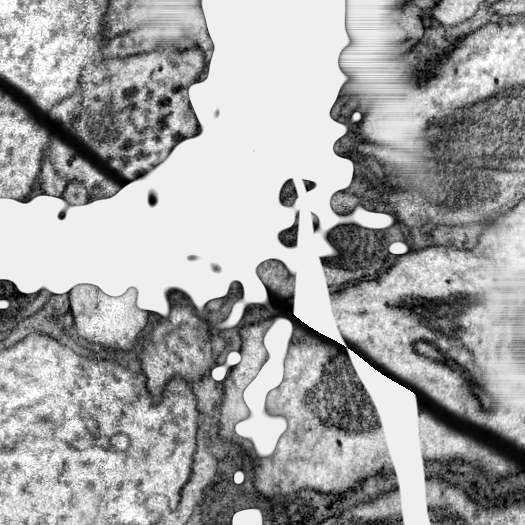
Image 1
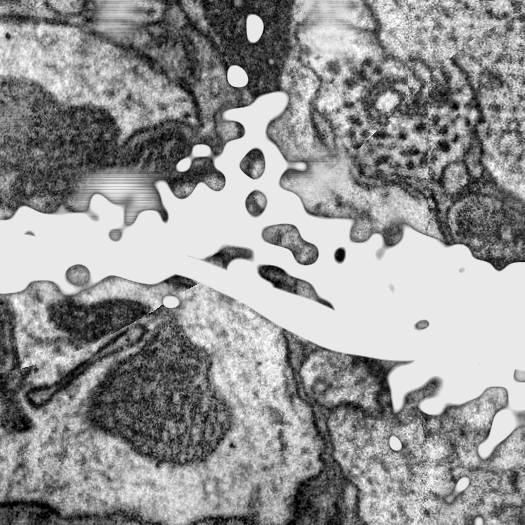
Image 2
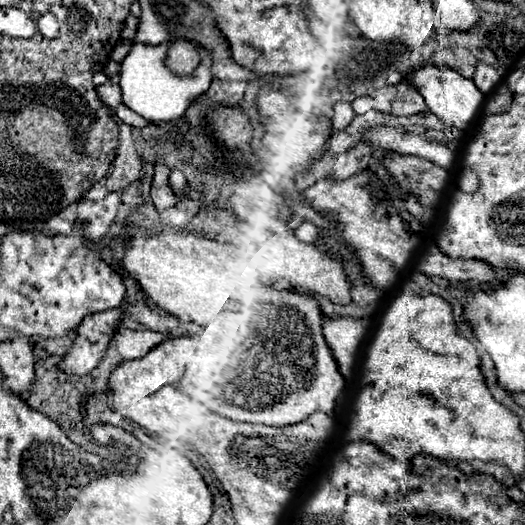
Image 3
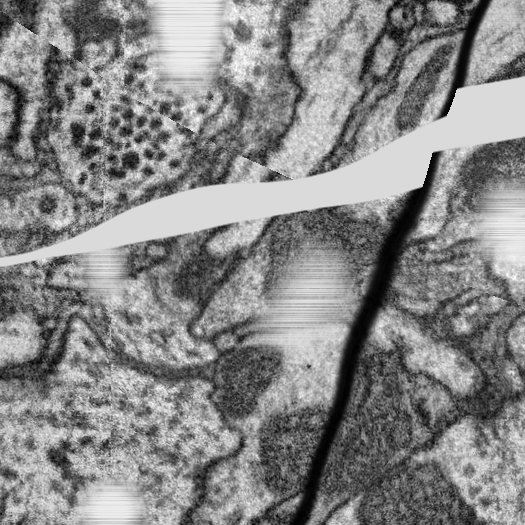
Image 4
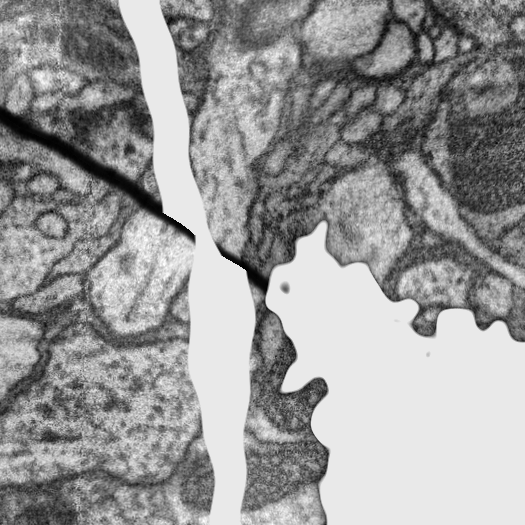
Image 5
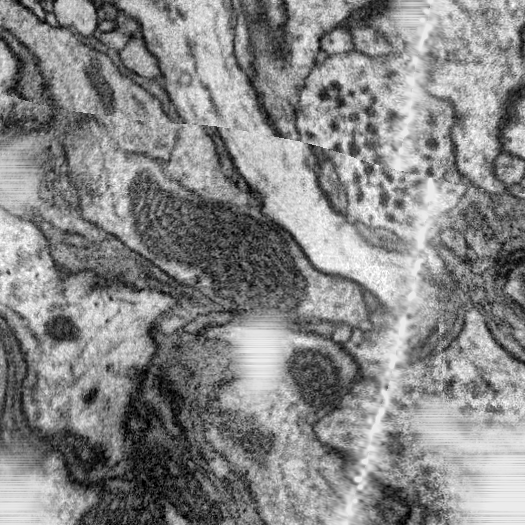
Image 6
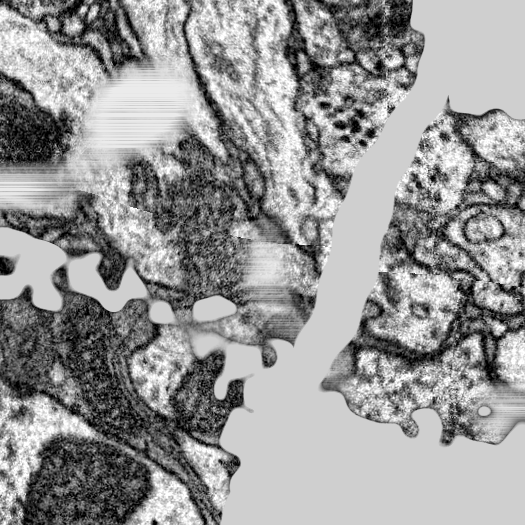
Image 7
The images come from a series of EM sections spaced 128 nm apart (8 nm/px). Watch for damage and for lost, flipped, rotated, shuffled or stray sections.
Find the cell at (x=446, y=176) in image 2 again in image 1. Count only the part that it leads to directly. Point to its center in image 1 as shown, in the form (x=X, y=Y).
(x=74, y=198)

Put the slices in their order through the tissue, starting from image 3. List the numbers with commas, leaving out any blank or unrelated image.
3, 5, 7, 4, 6, 1, 2

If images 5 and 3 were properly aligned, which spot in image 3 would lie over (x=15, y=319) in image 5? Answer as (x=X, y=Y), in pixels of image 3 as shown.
(x=477, y=281)

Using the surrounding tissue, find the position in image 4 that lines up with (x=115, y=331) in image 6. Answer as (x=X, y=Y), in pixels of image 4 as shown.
(x=383, y=322)

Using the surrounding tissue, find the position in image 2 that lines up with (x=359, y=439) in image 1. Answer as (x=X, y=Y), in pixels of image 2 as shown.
(x=167, y=457)

